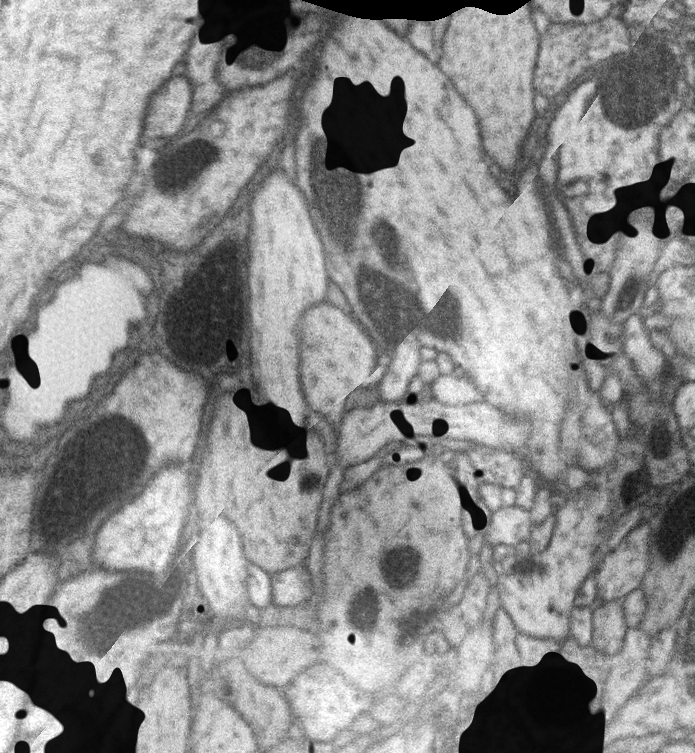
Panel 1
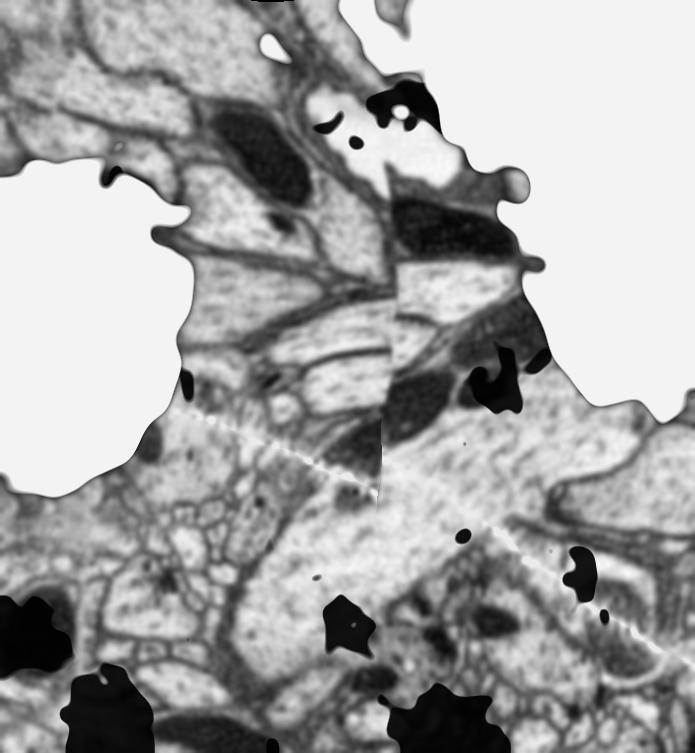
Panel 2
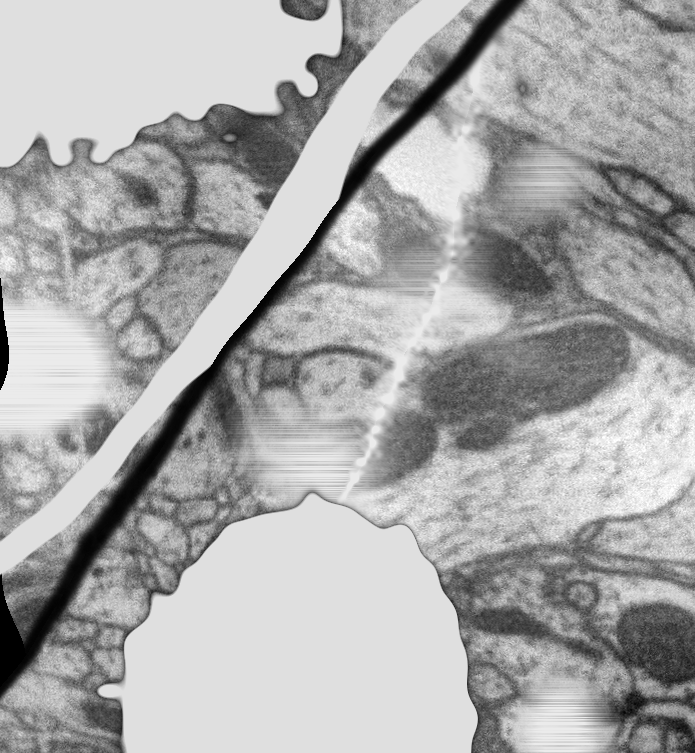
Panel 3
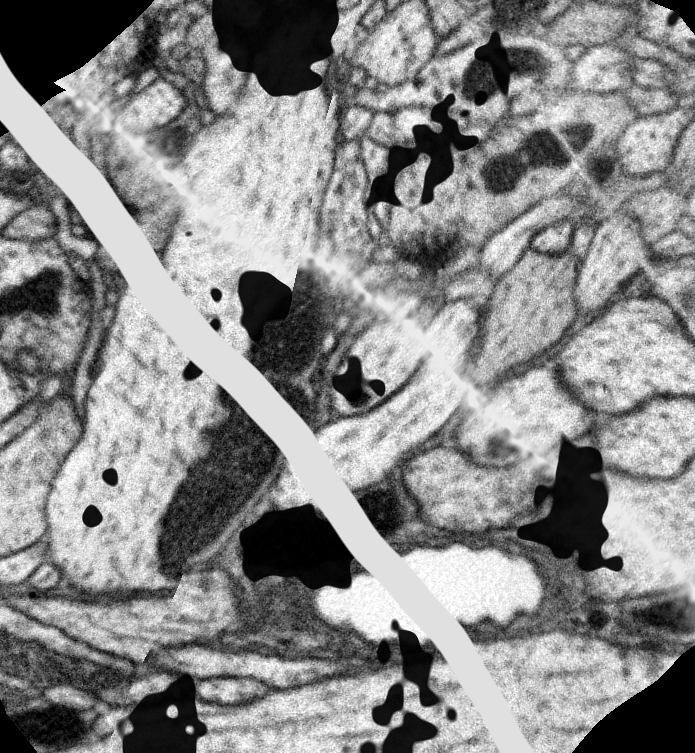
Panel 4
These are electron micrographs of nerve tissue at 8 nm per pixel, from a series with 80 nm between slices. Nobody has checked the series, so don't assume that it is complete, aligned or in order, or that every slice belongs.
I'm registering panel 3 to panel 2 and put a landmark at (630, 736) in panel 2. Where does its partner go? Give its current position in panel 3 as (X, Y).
(672, 742)

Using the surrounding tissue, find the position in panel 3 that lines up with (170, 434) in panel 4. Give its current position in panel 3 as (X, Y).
(509, 463)

